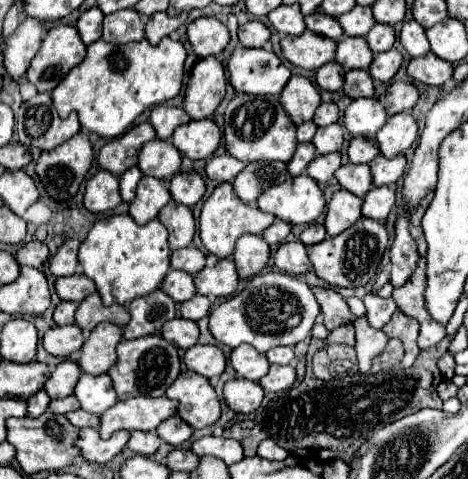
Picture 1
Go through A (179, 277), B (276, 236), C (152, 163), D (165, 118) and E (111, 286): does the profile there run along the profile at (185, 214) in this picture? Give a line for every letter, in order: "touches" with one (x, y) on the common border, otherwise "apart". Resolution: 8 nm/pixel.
A: apart
B: apart
C: apart
D: apart
E: touches (167, 233)

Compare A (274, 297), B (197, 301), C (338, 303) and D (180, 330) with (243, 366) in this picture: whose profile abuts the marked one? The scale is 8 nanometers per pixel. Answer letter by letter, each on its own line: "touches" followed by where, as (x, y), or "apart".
A: touches (252, 347)
B: apart
C: apart
D: apart

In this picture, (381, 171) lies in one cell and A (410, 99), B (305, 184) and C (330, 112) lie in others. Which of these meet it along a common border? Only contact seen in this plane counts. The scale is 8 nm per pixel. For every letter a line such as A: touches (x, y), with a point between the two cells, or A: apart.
A: apart
B: apart
C: apart

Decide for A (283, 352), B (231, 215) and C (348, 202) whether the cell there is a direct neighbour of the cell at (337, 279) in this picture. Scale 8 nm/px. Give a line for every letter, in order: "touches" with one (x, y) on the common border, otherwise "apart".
A: apart
B: apart
C: touches (345, 229)

